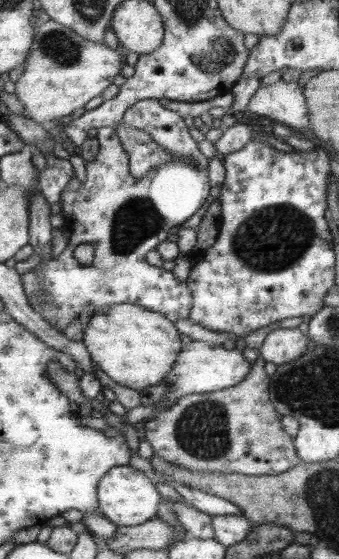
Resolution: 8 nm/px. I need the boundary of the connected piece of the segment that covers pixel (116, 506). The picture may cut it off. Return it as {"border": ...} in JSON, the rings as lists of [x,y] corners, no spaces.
{"border":[[[130,465],[117,466],[108,470],[98,488],[99,509],[101,513],[118,526],[136,526],[150,522],[156,517],[162,503],[162,495],[156,491],[154,483],[138,469]]]}

